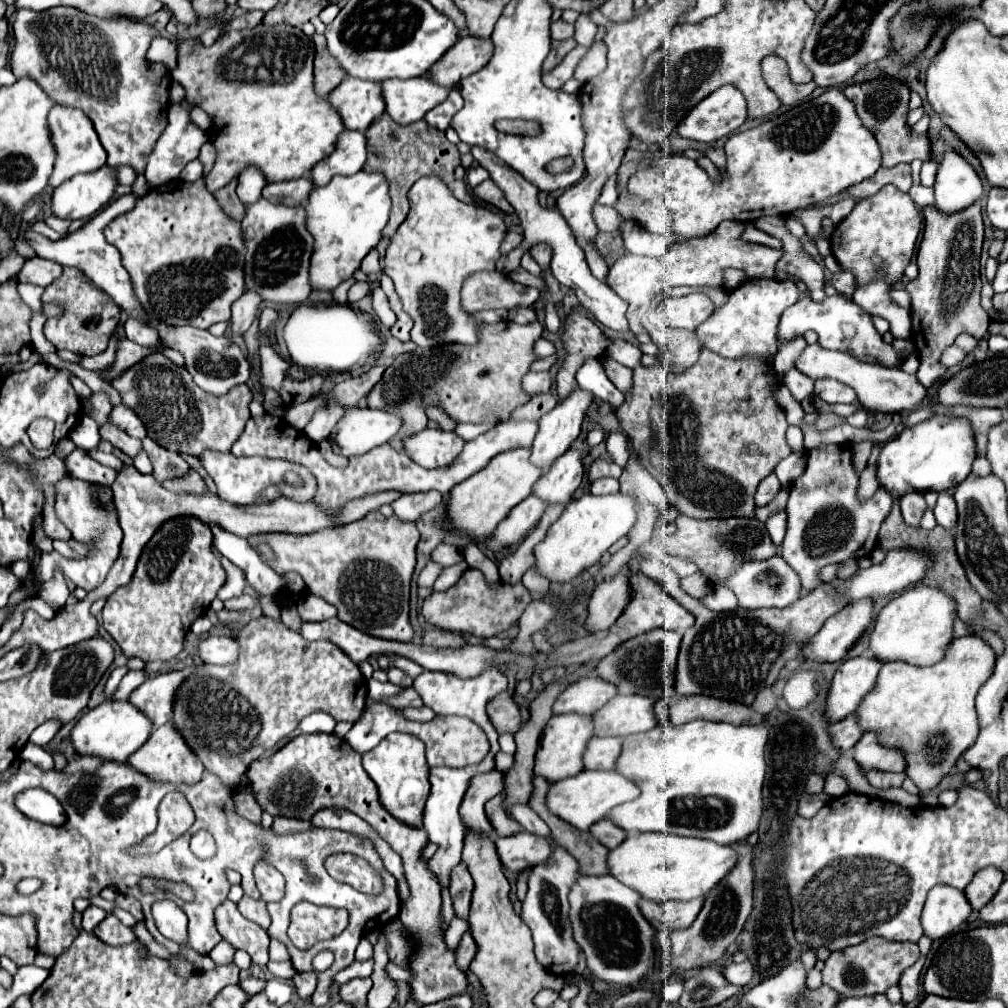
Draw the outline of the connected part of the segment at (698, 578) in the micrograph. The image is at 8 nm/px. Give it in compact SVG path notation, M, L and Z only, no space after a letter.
M695 574L695 576L683 578L681 580L681 586L693 598L705 598L707 594L711 594L715 590L715 584L711 580L707 580L703 574Z

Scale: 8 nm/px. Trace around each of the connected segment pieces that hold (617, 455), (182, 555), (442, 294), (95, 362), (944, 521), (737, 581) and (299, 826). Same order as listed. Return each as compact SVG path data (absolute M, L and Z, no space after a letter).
M619 426L619 430L609 432L605 442L607 442L607 450L613 456L613 460L625 466L627 464L627 456L629 456L627 454L627 434L625 434L625 430Z
M195 516L169 518L159 526L155 536L143 548L131 584L115 590L115 594L107 598L103 608L103 628L119 644L125 656L139 656L143 662L171 660L181 652L183 638L187 636L191 624L209 610L211 600L217 596L225 580L227 572L213 552L213 532L209 526Z
M423 176L419 178L413 188L409 190L409 202L411 202L411 212L405 218L405 222L397 228L395 236L391 238L387 252L385 252L385 268L383 272L393 280L395 292L403 302L403 310L413 318L413 328L411 328L411 342L417 344L419 348L431 348L437 344L463 344L463 346L473 346L479 342L479 326L483 322L475 320L469 312L463 310L461 306L461 286L465 278L473 276L475 272L483 270L495 270L497 260L501 258L501 242L507 234L505 222L499 214L471 206L465 202L459 202L453 198L449 186L437 176Z
M111 336L109 348L107 348L103 354L99 354L99 356L83 358L83 360L81 360L81 366L83 366L83 368L87 368L87 370L93 370L93 372L101 372L101 370L105 370L105 368L111 364L111 360L115 358L117 342L119 342L119 338L117 338L117 336Z
M941 492L939 498L937 498L937 504L933 508L935 512L935 518L937 518L937 524L951 530L955 528L955 522L957 522L957 508L955 508L955 500L953 496L949 496L947 492Z
M773 556L763 562L745 562L735 572L737 572L735 576L731 574L731 578L727 578L727 582L721 584L723 586L727 584L735 592L735 596L739 598L739 606L743 608L765 608L765 606L785 608L799 598L799 590L801 590L799 576L795 574L795 570L791 570L791 566L783 562L781 556Z
M275 816L273 828L275 828L277 834L285 834L285 832L295 832L295 830L307 830L307 828L311 828L311 822L307 822L307 820L299 820L299 818Z

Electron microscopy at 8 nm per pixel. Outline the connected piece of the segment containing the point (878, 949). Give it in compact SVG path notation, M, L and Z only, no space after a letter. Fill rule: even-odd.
M867 938L857 946L831 952L823 968L823 984L839 990L841 996L869 996L883 994L889 986L899 982L905 968L915 964L919 958L919 948L913 942L893 942L885 938Z

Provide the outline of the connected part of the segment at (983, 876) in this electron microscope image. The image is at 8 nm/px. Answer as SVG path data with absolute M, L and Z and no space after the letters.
M987 866L983 870L979 870L973 878L973 882L965 888L965 896L969 900L969 904L973 906L973 910L983 908L991 896L995 896L995 892L999 890L1003 882L1003 872L995 866Z

